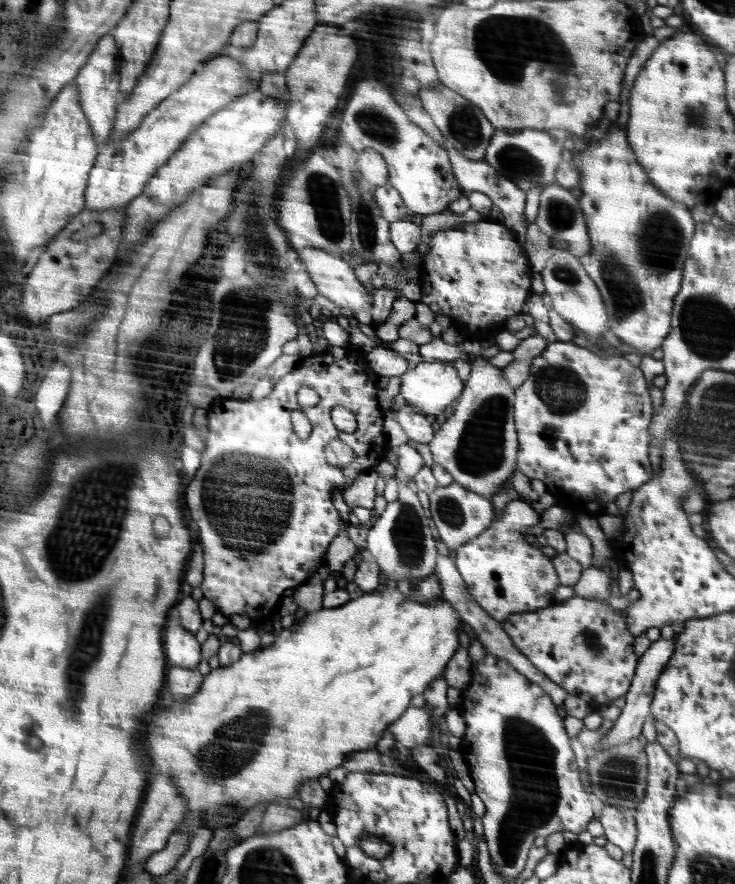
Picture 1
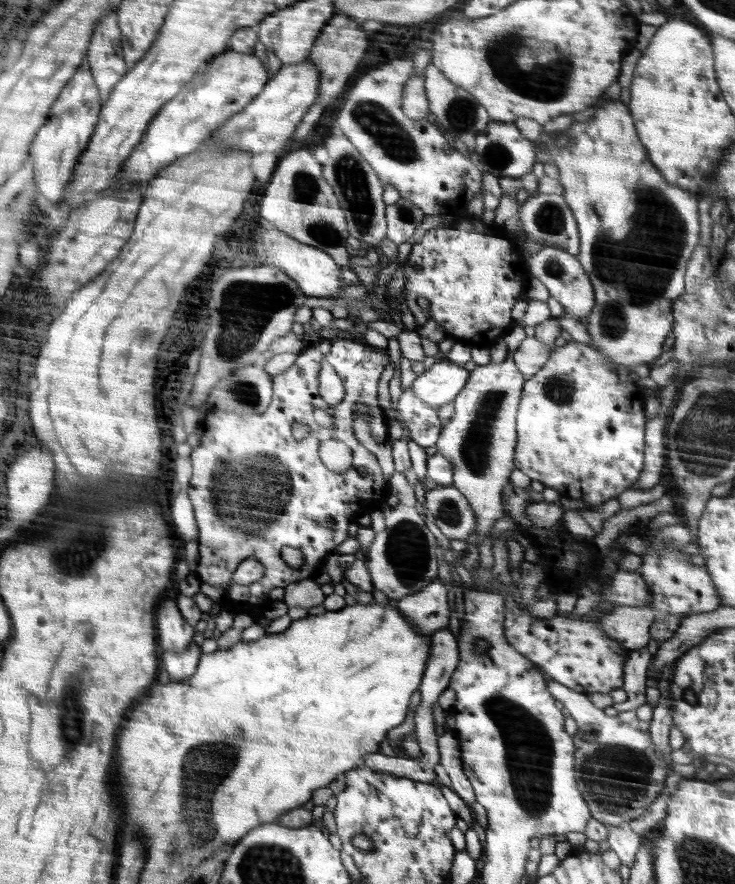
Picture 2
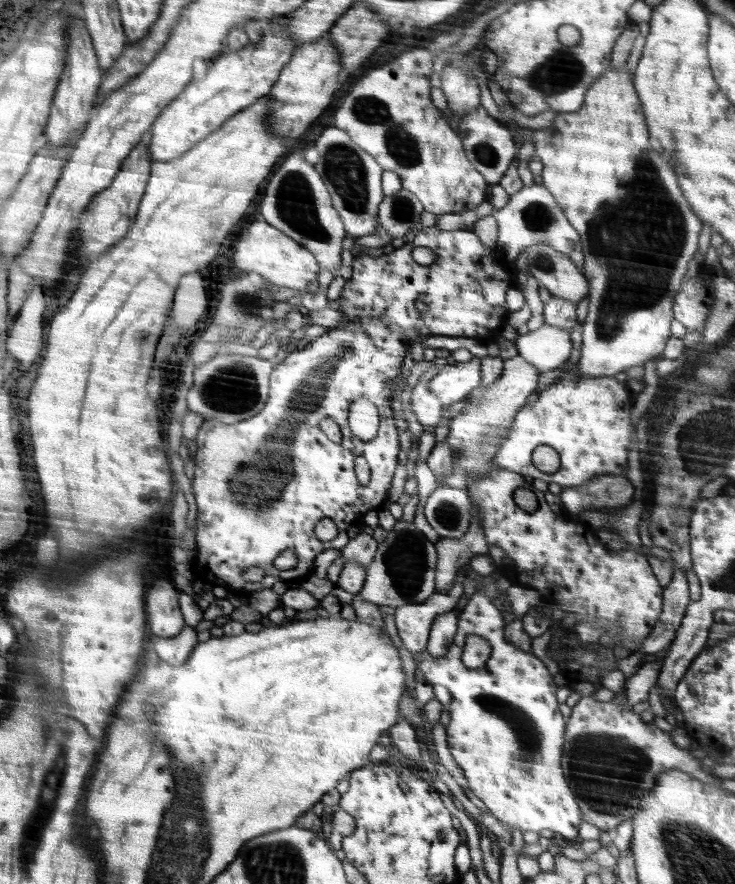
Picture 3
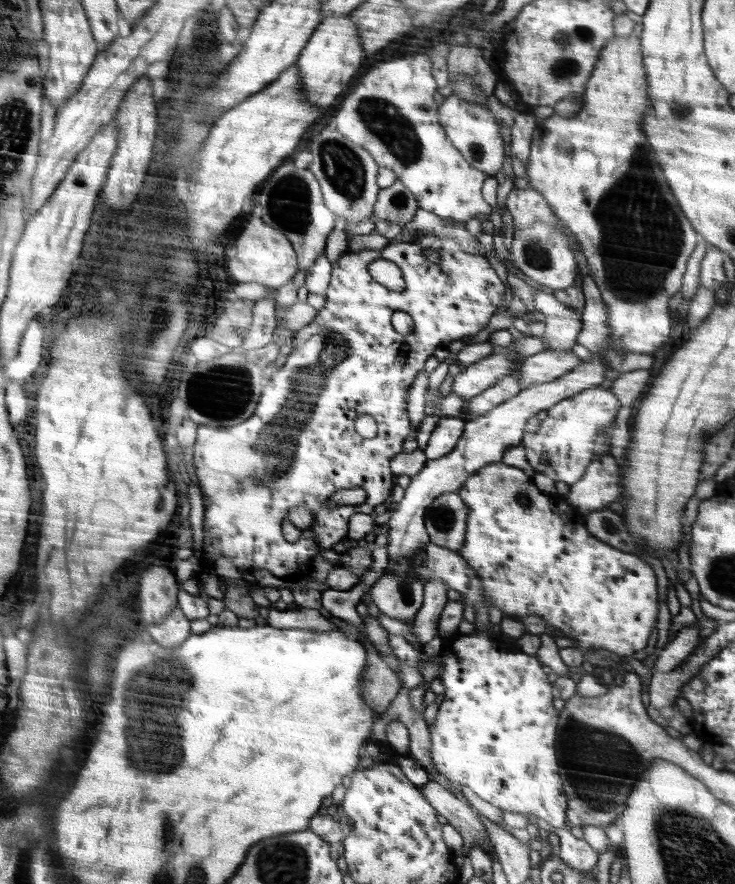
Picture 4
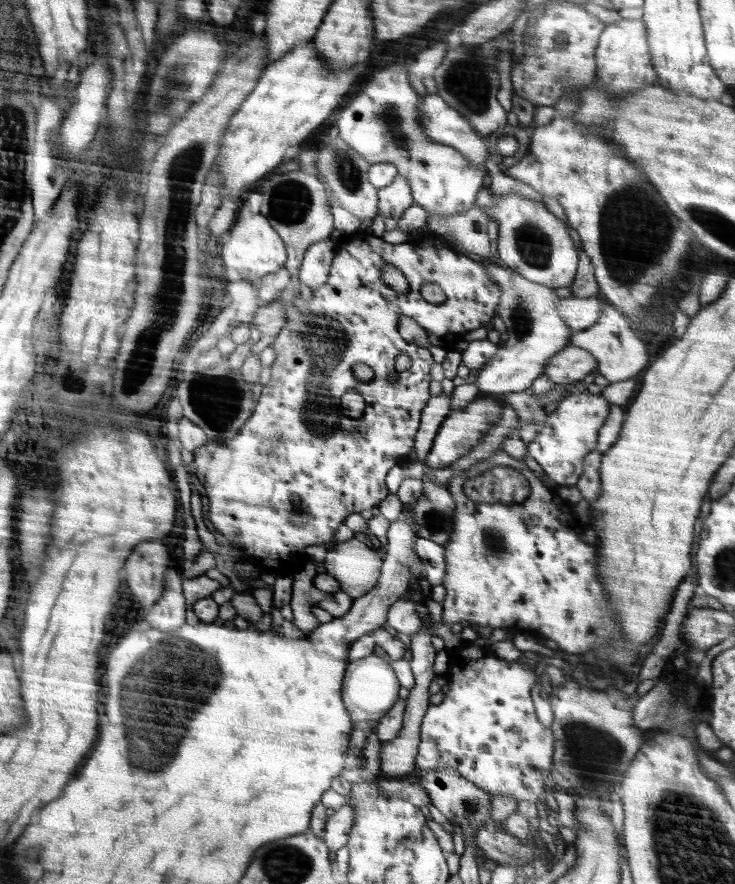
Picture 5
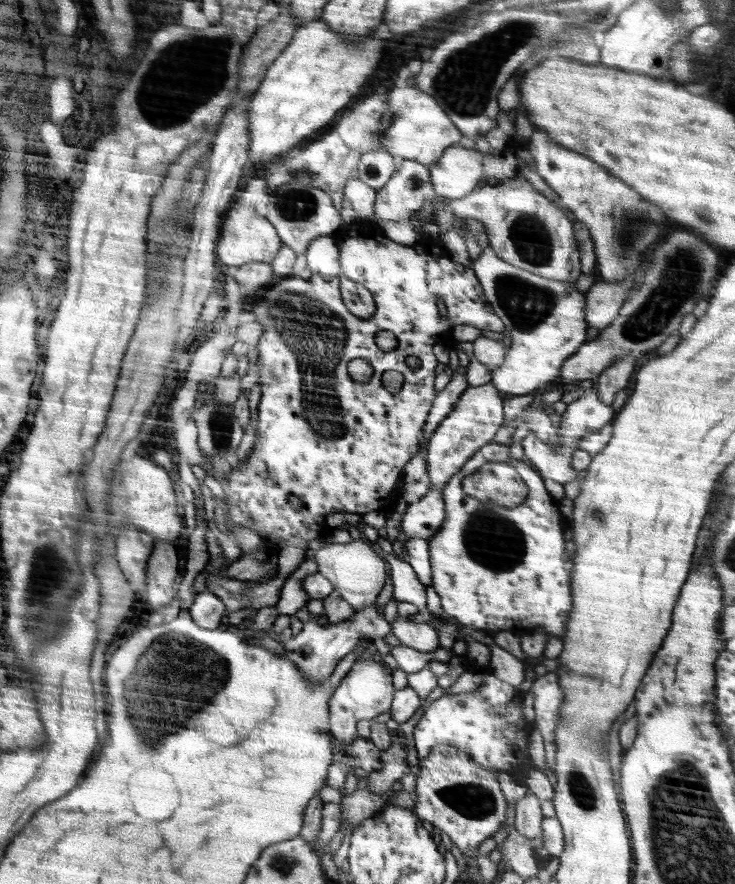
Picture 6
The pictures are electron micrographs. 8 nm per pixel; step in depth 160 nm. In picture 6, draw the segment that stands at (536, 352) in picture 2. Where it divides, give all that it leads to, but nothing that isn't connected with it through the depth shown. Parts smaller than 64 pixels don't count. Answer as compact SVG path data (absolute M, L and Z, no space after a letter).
M595 280L585 293L585 320L590 328L607 328L618 317L618 313L629 298L633 283L613 283Z

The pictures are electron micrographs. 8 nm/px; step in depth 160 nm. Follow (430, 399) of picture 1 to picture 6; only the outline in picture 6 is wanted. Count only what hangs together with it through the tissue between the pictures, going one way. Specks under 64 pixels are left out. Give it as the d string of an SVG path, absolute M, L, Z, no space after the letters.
M490 246L471 265L485 296L512 338L504 363L492 371L490 383L510 396L528 395L560 377L562 366L586 343L585 293L574 283L542 278L502 260Z

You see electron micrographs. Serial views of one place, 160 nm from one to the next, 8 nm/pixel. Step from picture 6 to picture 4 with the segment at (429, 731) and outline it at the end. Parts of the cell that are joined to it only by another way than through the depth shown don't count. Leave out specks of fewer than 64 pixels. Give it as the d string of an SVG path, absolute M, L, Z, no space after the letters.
M437 544L424 546L425 566L428 576L445 580L447 588L460 592L470 602L474 610L470 619L475 630L470 634L457 633L452 639L452 650L445 649L437 655L442 658L438 680L445 686L445 700L439 706L434 722L428 723L431 747L430 758L433 767L453 784L468 786L482 800L504 812L519 813L529 819L530 824L541 823L552 829L566 830L566 794L562 786L556 756L556 729L558 712L552 708L552 686L548 684L548 674L535 655L524 652L506 652L496 648L496 642L488 636L490 620L486 601L482 594L480 579L474 569L459 555Z

